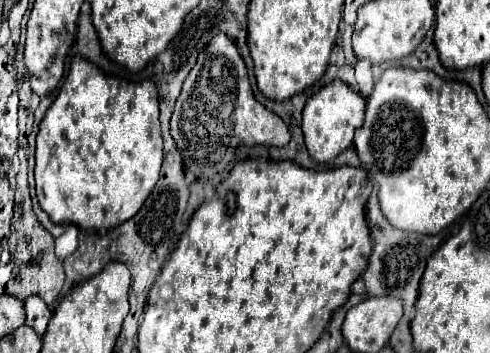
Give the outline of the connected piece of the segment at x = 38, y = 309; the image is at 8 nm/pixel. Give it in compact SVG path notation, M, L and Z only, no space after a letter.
M28 296L24 300L26 306L26 324L36 330L36 334L44 334L48 320L52 316L52 310L46 306L46 302L40 296Z

